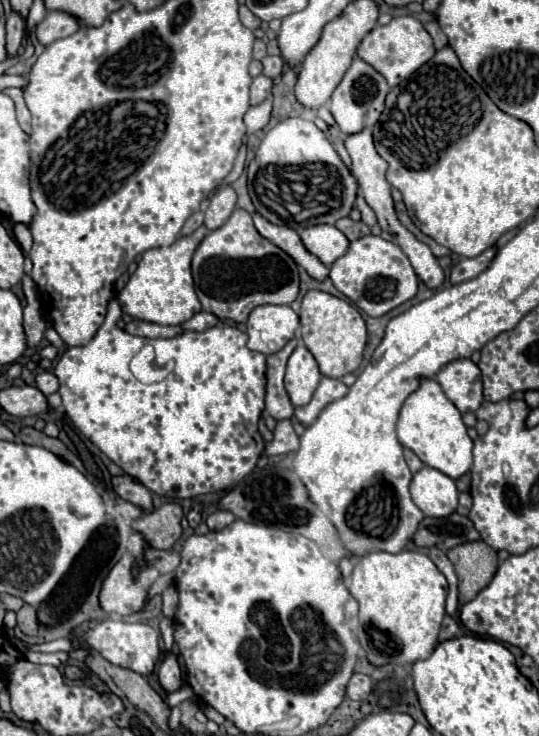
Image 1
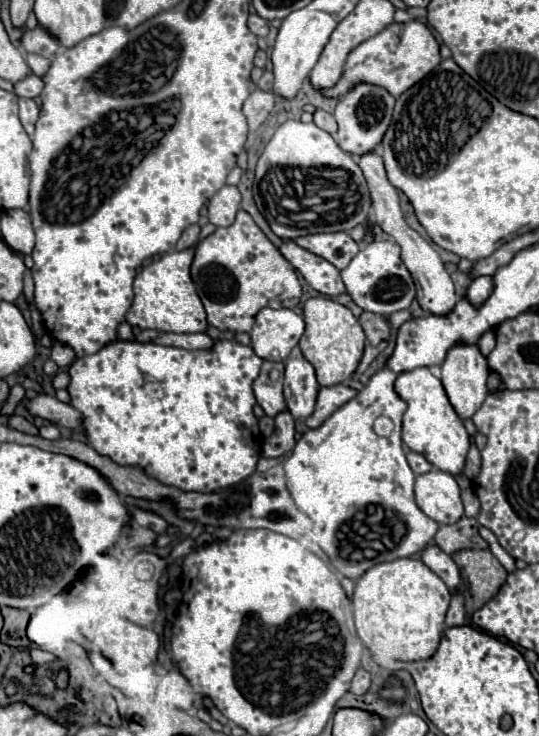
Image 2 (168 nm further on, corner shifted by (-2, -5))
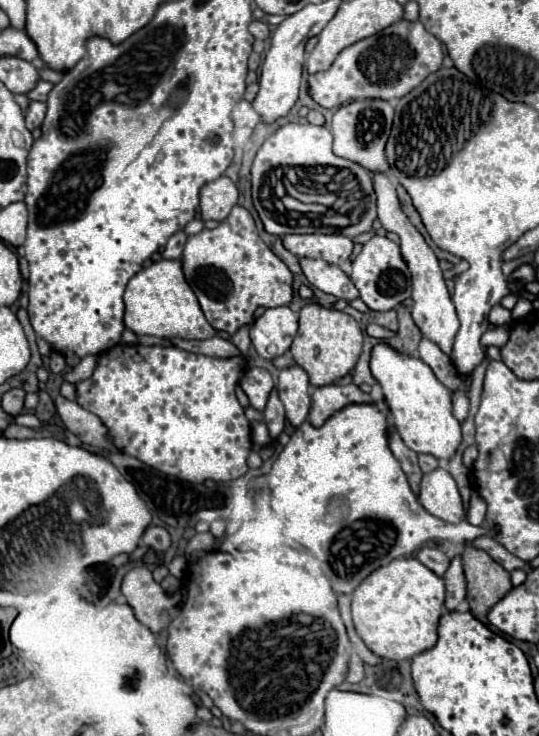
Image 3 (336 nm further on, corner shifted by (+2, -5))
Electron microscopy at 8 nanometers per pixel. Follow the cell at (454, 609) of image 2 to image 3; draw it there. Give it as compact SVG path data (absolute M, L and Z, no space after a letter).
M456 555L450 561L448 571L444 573L444 583L446 583L446 609L454 611L466 597L466 581L464 581L464 571L462 571L462 557Z

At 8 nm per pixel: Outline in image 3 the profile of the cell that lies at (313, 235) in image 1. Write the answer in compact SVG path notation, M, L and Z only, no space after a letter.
M284 235L282 245L296 257L324 259L334 265L344 265L354 247L344 235Z

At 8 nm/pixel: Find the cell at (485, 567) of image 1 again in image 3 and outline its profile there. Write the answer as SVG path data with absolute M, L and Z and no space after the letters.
M472 545L462 553L464 575L468 583L470 613L482 623L488 623L488 611L512 589L510 573L498 565L486 551Z

